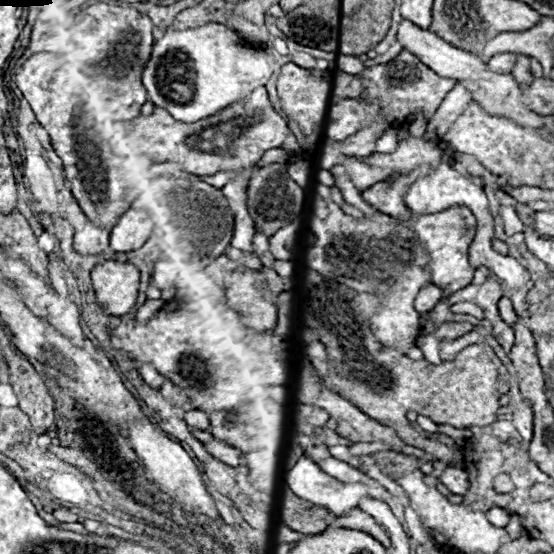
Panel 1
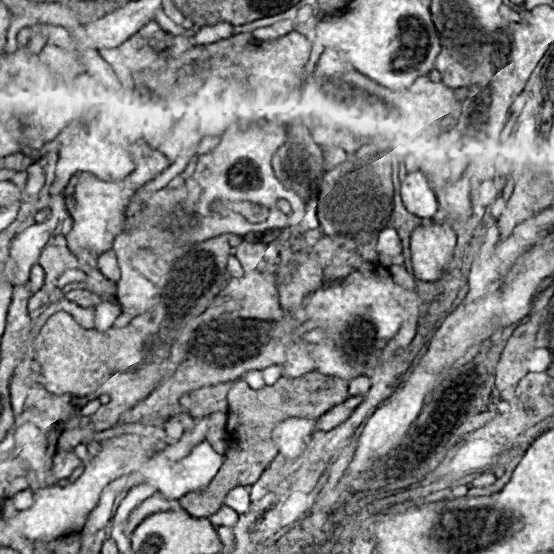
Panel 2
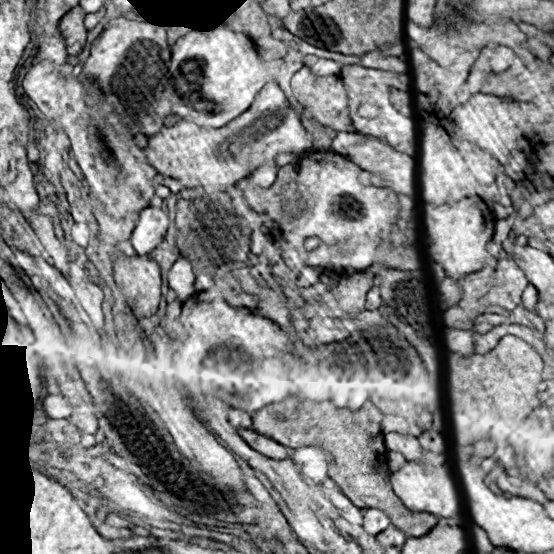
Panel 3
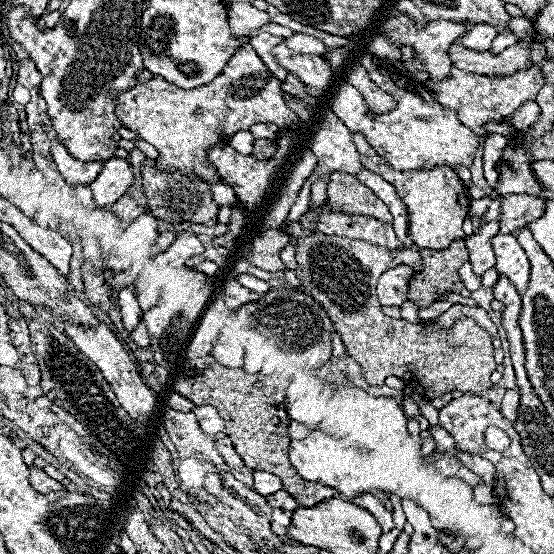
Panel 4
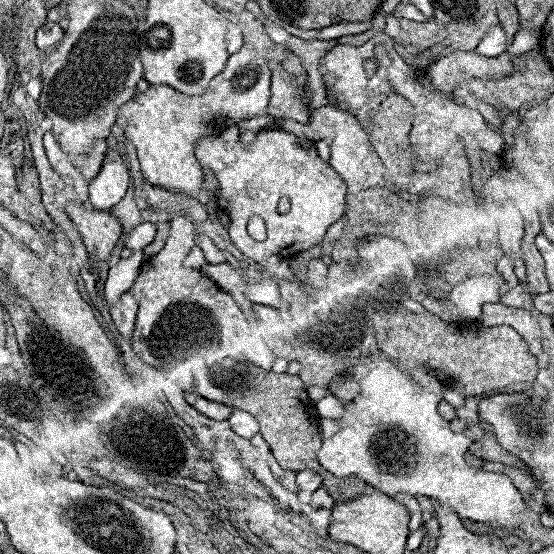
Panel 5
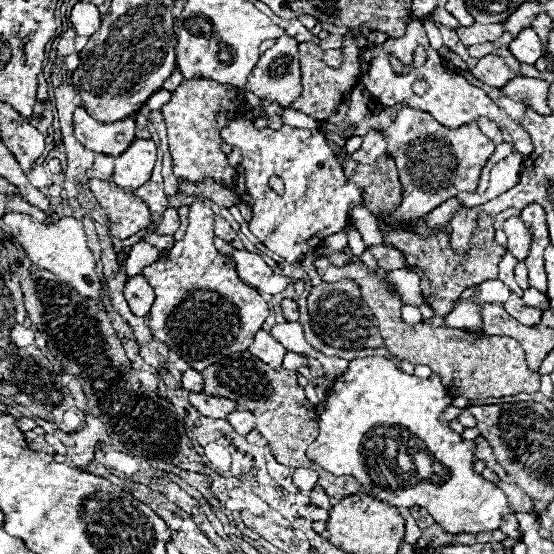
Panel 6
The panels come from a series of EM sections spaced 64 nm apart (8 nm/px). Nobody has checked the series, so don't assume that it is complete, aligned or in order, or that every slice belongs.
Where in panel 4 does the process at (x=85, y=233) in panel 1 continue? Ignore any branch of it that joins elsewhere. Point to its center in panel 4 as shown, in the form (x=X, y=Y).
(x=77, y=172)

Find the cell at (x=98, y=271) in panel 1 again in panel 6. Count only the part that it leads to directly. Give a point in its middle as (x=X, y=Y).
(x=127, y=214)

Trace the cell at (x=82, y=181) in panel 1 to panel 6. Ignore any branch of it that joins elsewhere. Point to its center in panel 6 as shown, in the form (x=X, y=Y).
(x=131, y=57)

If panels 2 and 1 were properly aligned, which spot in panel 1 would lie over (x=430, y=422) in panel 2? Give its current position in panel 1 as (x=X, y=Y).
(x=121, y=457)

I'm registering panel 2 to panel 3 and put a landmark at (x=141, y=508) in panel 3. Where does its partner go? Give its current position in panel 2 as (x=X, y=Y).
(x=459, y=467)

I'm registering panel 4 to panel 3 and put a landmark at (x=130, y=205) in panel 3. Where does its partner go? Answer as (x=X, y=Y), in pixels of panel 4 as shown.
(x=93, y=155)

